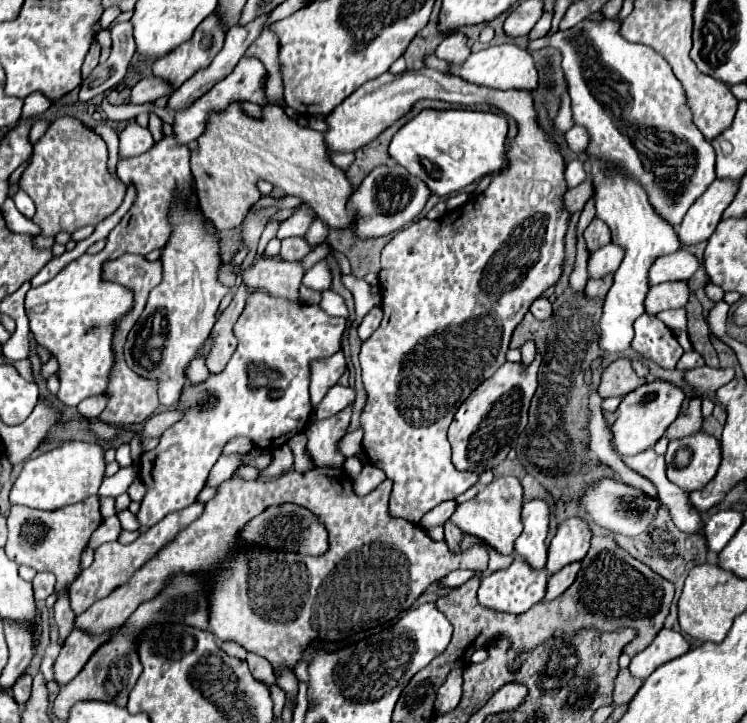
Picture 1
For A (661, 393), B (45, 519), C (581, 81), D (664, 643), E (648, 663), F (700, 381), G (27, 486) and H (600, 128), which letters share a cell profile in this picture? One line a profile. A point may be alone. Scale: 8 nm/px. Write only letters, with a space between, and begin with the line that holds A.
A
B
C H
D E
F
G

